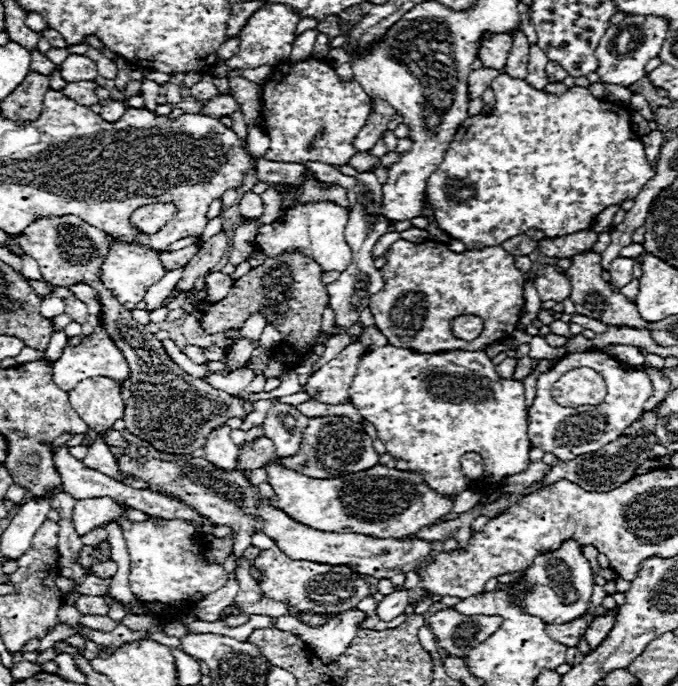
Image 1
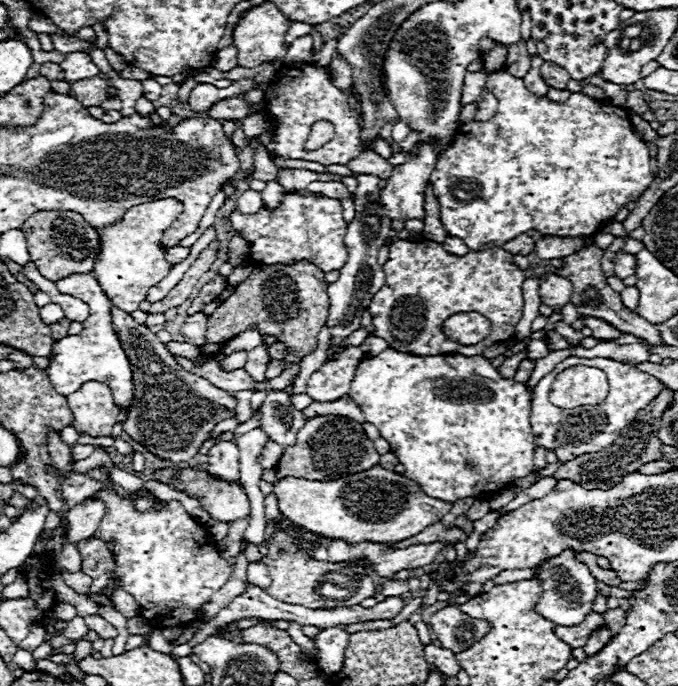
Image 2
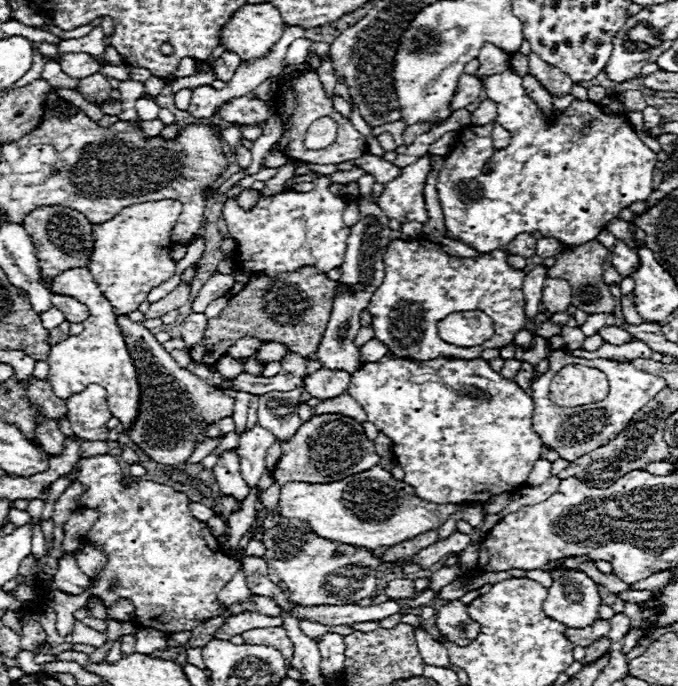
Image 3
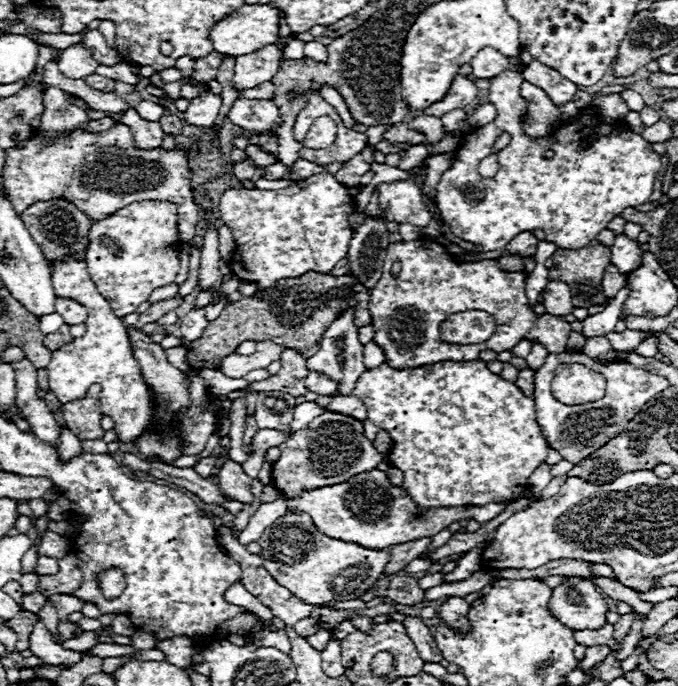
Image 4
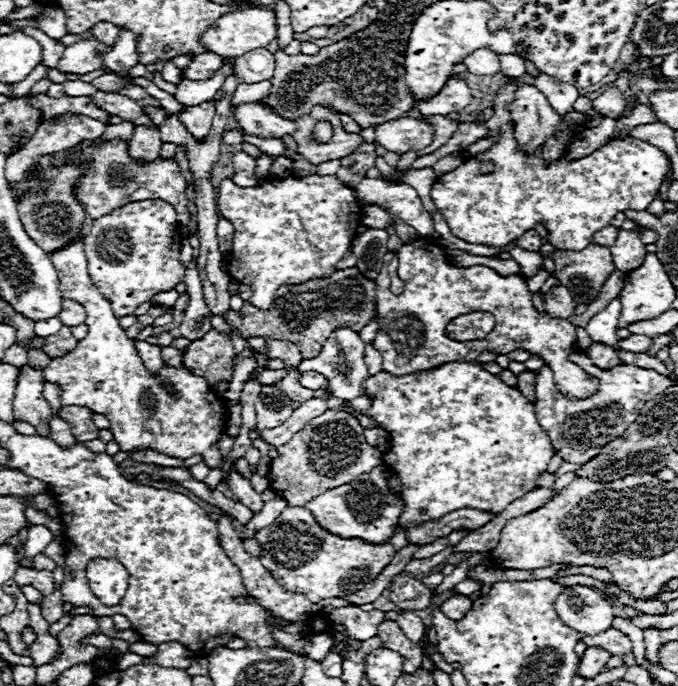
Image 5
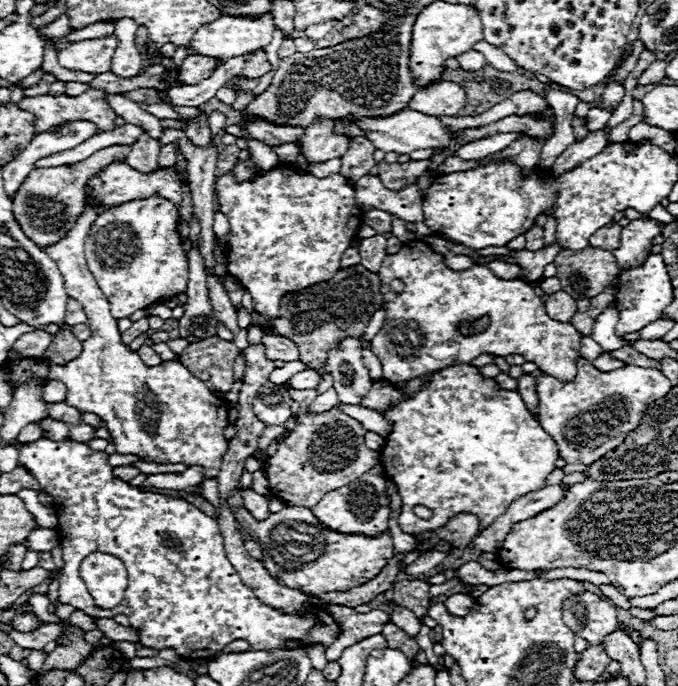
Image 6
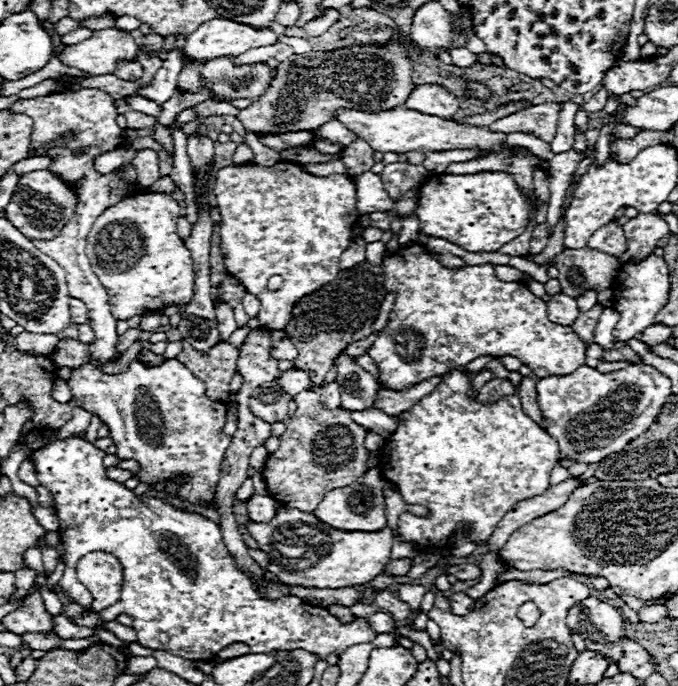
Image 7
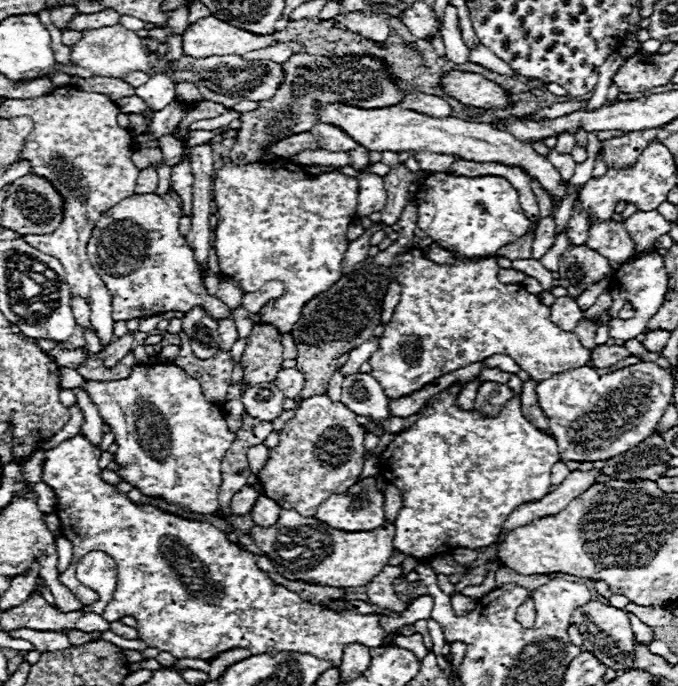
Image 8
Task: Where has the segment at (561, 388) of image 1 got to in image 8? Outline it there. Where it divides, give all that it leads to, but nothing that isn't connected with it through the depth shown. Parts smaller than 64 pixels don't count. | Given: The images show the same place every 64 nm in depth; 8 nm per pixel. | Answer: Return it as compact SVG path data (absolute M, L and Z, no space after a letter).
M410 248L394 258L390 280L396 280L402 288L400 302L396 304L390 322L384 326L378 350L370 356L372 376L380 382L380 386L384 386L384 394L388 394L390 398L412 394L432 380L452 370L464 368L472 362L484 360L492 354L506 354L514 358L516 364L526 370L536 382L588 364L590 350L580 344L576 334L564 332L562 328L552 324L550 308L544 306L540 298L530 294L523 285L498 282L496 274L499 269L495 256L476 262L458 260L452 266L440 266L428 260L420 248Z

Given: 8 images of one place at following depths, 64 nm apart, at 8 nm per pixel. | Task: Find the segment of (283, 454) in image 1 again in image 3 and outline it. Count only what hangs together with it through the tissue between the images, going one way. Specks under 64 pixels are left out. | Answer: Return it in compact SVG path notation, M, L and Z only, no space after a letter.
M302 388L290 392L268 392L260 398L258 426L266 428L278 442L286 442L302 426L298 416L298 398Z

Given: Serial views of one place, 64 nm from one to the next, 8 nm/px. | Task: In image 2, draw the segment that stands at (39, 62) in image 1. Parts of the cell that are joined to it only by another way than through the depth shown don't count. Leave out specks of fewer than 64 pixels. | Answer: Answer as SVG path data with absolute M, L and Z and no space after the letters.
M46 62L46 64L40 68L40 74L46 76L48 80L64 80L60 64L54 64L54 62Z

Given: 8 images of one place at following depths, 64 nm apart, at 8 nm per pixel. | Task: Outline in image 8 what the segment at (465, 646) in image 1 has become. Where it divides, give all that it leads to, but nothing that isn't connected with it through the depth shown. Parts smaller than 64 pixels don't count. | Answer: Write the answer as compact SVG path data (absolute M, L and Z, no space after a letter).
M452 594L452 608L454 608L454 614L464 616L464 614L472 612L474 606L476 606L476 600L474 600L474 598L468 598L468 596L464 596L464 594Z

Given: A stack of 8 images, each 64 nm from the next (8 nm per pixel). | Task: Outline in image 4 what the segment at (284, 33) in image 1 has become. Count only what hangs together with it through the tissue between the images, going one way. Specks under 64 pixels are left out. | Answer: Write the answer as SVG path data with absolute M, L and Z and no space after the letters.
M244 4L244 6L240 6L240 10L232 12L222 22L218 22L210 32L210 40L214 44L214 50L218 50L226 56L252 54L252 52L256 52L268 44L278 42L278 36L280 36L280 14L270 4L264 4L264 6Z

